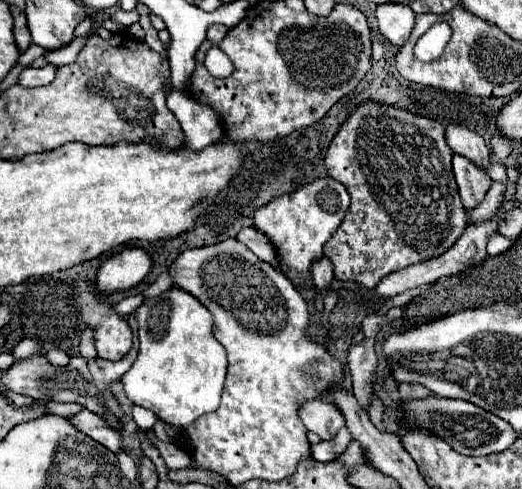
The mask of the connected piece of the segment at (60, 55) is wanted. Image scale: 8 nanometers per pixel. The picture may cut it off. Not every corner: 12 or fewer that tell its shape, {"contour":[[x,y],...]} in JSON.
{"contour":[[85,37],[73,39],[65,49],[47,51],[47,63],[57,67],[73,63]]}

